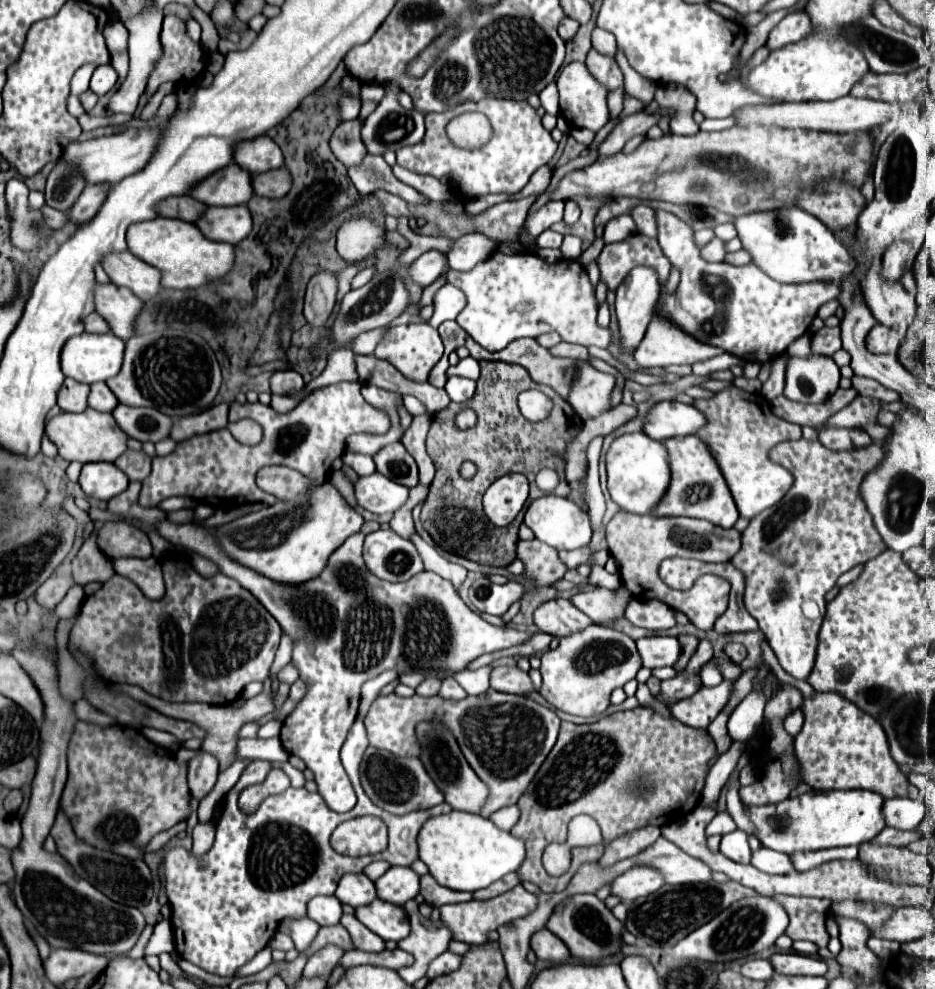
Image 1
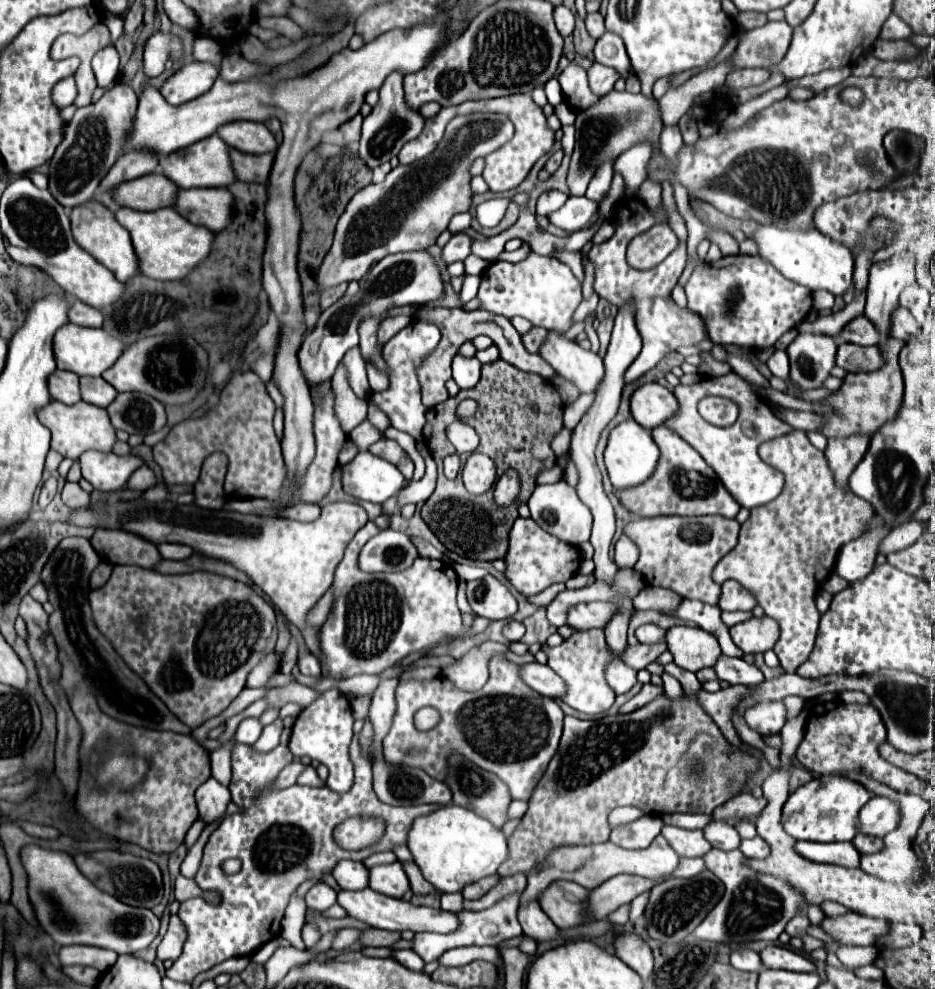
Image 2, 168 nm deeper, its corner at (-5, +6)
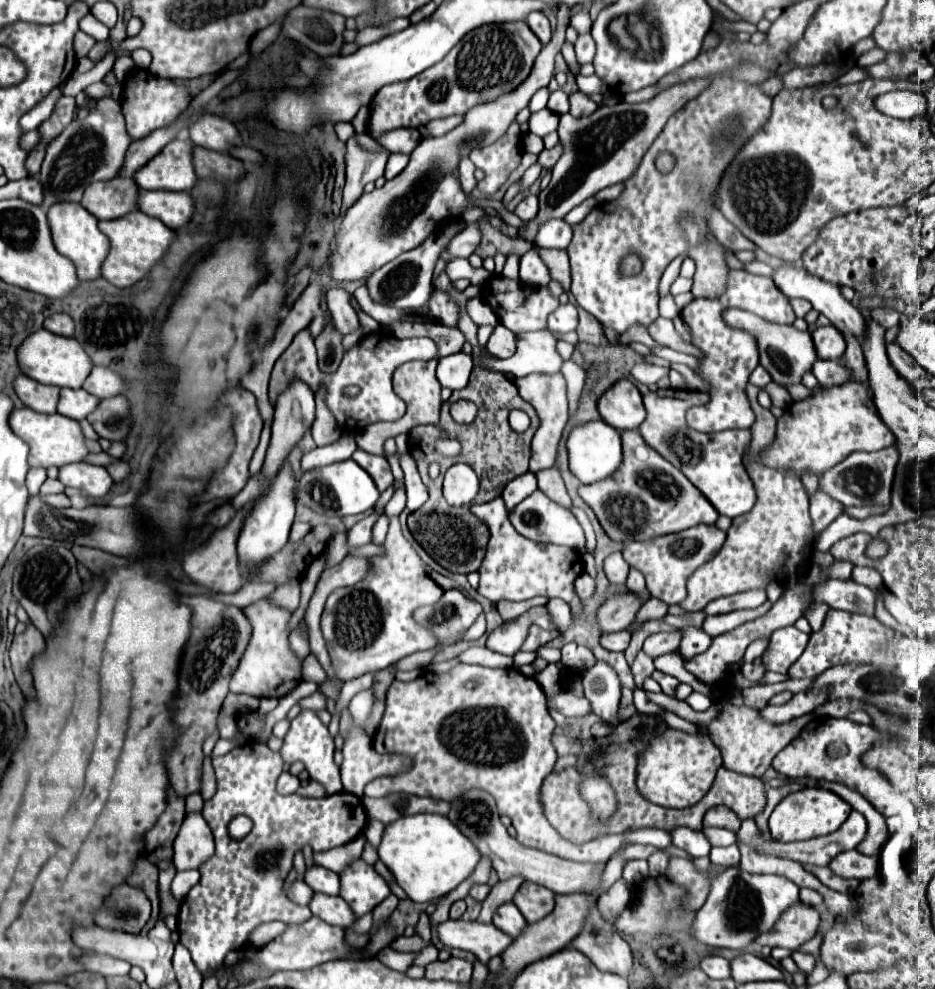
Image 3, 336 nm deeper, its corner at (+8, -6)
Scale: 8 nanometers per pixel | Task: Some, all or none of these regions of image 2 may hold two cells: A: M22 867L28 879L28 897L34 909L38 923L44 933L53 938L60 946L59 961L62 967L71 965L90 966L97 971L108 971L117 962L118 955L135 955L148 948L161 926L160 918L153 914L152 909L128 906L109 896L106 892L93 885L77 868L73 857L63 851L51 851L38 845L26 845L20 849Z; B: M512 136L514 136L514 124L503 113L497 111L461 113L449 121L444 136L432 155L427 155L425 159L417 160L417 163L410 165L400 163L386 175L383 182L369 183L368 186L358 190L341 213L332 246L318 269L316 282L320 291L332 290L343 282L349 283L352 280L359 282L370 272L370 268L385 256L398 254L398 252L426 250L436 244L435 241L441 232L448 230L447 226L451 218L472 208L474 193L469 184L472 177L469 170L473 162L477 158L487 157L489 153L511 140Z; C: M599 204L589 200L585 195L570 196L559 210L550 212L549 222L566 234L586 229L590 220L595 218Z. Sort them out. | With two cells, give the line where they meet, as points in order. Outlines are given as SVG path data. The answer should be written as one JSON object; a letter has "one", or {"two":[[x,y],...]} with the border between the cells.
{"A":{"two":[[60,947],[67,944],[88,944],[112,949],[117,955]]},"B":"one","C":"one"}

